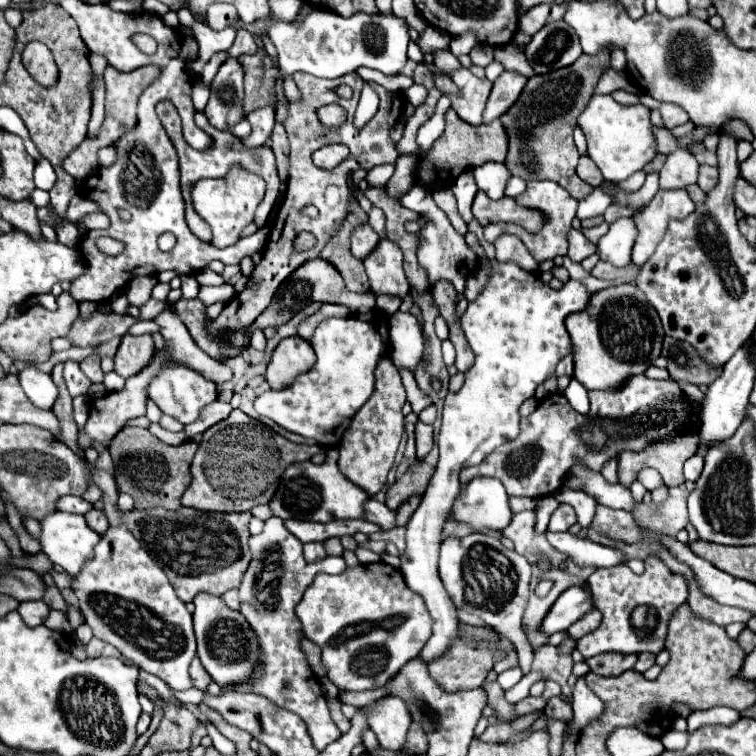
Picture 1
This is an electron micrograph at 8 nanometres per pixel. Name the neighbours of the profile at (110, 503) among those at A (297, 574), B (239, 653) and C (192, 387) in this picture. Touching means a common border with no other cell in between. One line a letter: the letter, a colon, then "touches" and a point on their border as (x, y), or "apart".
A: touches (249, 562)
B: touches (206, 591)
C: apart

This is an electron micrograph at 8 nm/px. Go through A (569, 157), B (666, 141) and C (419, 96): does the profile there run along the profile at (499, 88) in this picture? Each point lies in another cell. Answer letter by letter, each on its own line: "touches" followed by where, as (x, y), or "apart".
A: touches (516, 101)
B: apart
C: apart

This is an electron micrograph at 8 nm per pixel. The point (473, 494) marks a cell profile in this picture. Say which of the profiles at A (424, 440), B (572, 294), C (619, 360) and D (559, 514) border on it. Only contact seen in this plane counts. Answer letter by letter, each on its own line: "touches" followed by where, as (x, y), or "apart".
A: apart
B: touches (453, 504)
C: apart
D: apart

